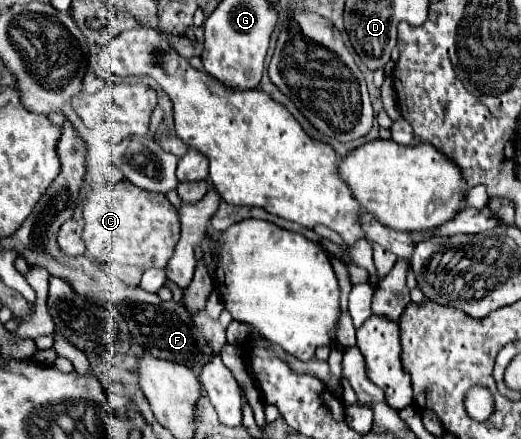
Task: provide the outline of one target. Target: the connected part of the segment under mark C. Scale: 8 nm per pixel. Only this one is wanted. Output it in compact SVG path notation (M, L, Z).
M128 181L112 187L92 187L84 203L84 223L82 241L88 253L100 261L136 265L142 271L150 267L164 269L180 239L180 219L166 195L134 187Z

